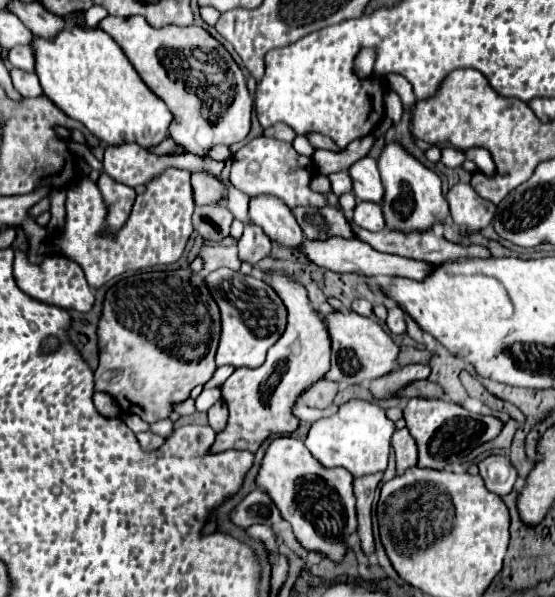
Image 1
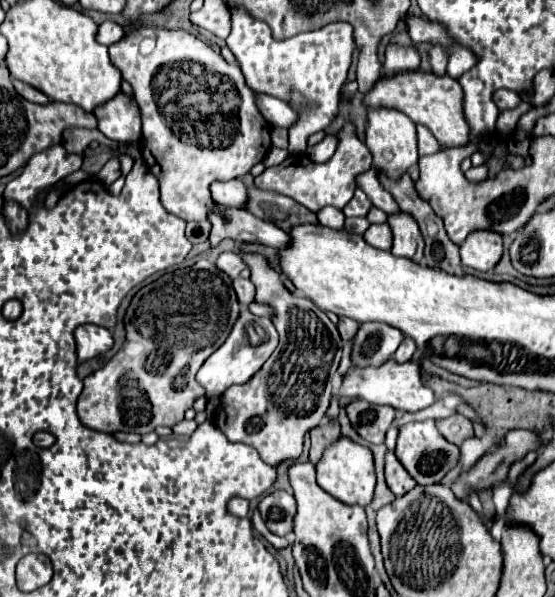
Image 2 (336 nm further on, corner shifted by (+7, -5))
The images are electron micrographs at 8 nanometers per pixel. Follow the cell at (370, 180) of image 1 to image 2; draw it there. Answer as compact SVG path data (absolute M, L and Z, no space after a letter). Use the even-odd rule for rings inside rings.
M391 215L389 217L389 227L393 231L393 249L391 253L395 257L407 257L415 263L421 263L423 259L423 237L417 227L417 223L407 215Z

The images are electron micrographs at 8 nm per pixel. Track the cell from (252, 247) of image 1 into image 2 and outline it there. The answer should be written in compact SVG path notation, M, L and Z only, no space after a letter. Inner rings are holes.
M237 277L237 279L233 279L233 287L235 287L237 297L239 297L239 303L243 307L249 307L255 301L255 285L249 279Z

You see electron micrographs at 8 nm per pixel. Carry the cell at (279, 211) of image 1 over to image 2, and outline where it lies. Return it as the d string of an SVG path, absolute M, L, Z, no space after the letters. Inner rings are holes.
M239 179L213 181L211 183L211 197L221 205L243 209L243 205L247 203L247 187Z

